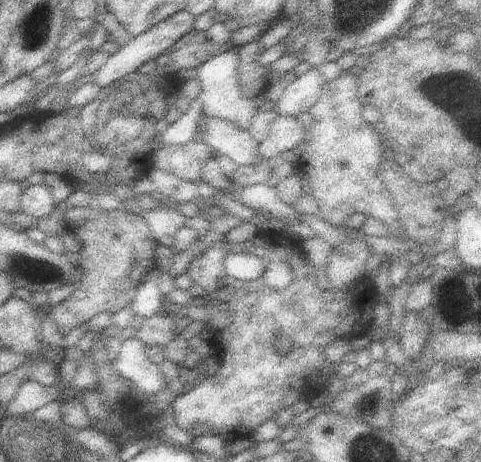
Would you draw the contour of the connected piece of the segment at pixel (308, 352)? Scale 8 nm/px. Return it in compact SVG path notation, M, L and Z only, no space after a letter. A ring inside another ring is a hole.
M271 234L271 240L263 237L261 240L247 241L243 244L239 252L252 254L262 262L263 274L250 281L227 276L224 272L224 266L221 264L224 264L225 246L229 246L229 252L233 252L229 243L219 241L202 251L194 261L184 264L192 284L199 285L203 292L209 292L209 296L205 296L204 299L205 305L219 306L230 311L230 319L224 329L207 330L203 337L209 344L209 353L217 360L219 365L217 371L213 375L204 375L202 381L191 390L173 397L171 408L175 412L171 415L175 416L175 423L181 430L190 431L194 422L204 422L213 432L234 432L238 439L249 440L262 422L277 416L281 407L280 401L290 388L300 388L306 394L317 394L329 381L338 376L337 373L326 375L317 373L321 365L327 362L325 349L336 336L354 337L368 333L371 325L375 323L372 312L377 298L375 292L371 292L370 278L360 283L358 287L352 285L347 289L320 289L314 279L314 268L309 258L302 252L297 241L285 235ZM221 272L224 272L224 286L234 290L233 296L226 303L219 302L216 297L217 286L222 287ZM279 336L287 336L291 342L291 348L287 350L287 354L281 354L277 358L275 342Z

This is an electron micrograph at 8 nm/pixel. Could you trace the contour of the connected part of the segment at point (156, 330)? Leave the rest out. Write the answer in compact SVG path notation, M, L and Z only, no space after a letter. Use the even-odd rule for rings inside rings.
M159 313L146 317L136 332L135 337L147 348L153 345L164 347L177 335L174 317L170 314Z

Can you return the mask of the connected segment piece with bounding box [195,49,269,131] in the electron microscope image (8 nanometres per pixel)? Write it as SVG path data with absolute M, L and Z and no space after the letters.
M229 49L211 58L207 62L200 63L197 71L196 79L197 87L195 88L200 101L202 102L202 115L207 117L219 117L220 119L231 121L236 124L242 131L247 131L250 125L250 120L255 116L259 108L259 104L267 99L265 90L262 95L257 95L255 98L245 98L239 88L237 88L237 53L234 49Z

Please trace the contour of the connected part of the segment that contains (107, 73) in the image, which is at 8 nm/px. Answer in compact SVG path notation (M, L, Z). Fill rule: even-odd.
M183 9L178 13L172 14L169 18L159 21L157 25L152 26L143 34L135 38L127 38L124 45L117 52L107 55L105 64L97 72L94 72L91 82L99 88L105 88L105 86L113 84L115 80L126 80L127 75L137 70L143 65L143 62L149 59L156 59L164 50L173 46L183 34L189 33L193 28L193 24L195 24L195 17L187 9Z

